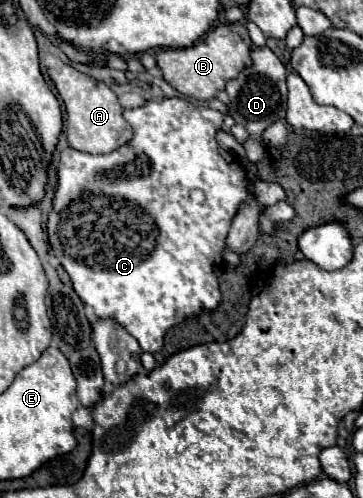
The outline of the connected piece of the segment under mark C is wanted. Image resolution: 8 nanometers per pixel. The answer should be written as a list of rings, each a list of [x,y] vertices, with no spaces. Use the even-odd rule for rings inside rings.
[[[173,97],[173,99],[163,99],[159,103],[149,101],[143,107],[125,111],[123,115],[125,115],[125,121],[129,121],[133,127],[133,139],[129,143],[125,143],[123,147],[115,149],[109,155],[91,155],[91,153],[83,153],[83,151],[71,149],[71,147],[61,153],[61,165],[57,171],[59,185],[55,191],[53,209],[49,213],[47,233],[49,233],[49,245],[55,253],[55,257],[59,257],[61,265],[69,273],[73,289],[77,291],[81,301],[91,305],[95,309],[97,317],[113,317],[115,321],[119,321],[139,341],[143,351],[157,353],[163,347],[165,333],[173,325],[185,321],[187,317],[195,317],[203,311],[215,311],[215,307],[219,305],[221,293],[219,293],[218,278],[226,267],[223,259],[223,247],[225,247],[227,231],[231,227],[231,219],[235,217],[235,211],[239,209],[239,199],[243,199],[243,173],[241,173],[237,159],[233,155],[229,155],[227,151],[223,151],[215,141],[215,133],[223,125],[223,115],[219,111],[197,109],[189,101]],[[131,205],[135,205],[139,209],[139,213],[127,213]]]

